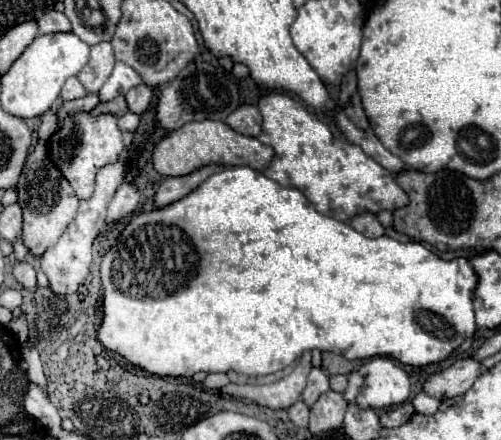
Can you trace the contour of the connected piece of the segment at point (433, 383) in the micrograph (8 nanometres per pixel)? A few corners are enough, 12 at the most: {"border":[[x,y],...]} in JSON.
{"border":[[463,358],[429,376],[425,392],[437,400],[467,392],[481,362]]}

